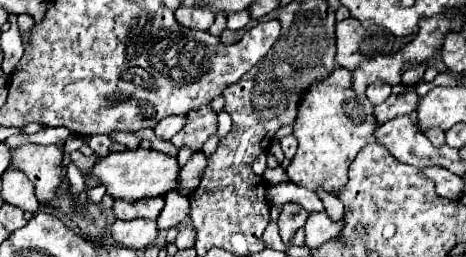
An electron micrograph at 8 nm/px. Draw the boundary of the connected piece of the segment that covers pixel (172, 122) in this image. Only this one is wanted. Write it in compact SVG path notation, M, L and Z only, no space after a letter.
M168 116L168 118L162 118L162 120L156 124L154 134L156 134L158 138L162 138L162 140L170 140L176 132L182 130L184 122L186 122L184 116Z

